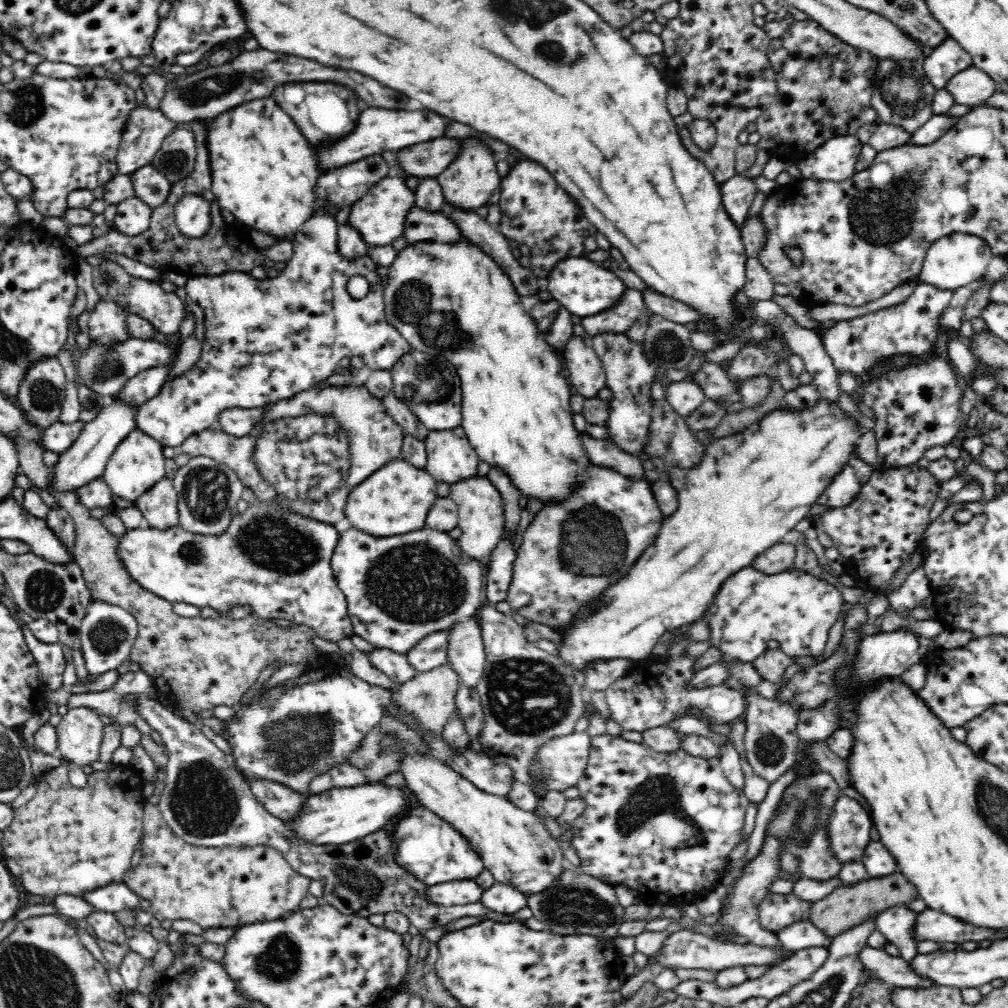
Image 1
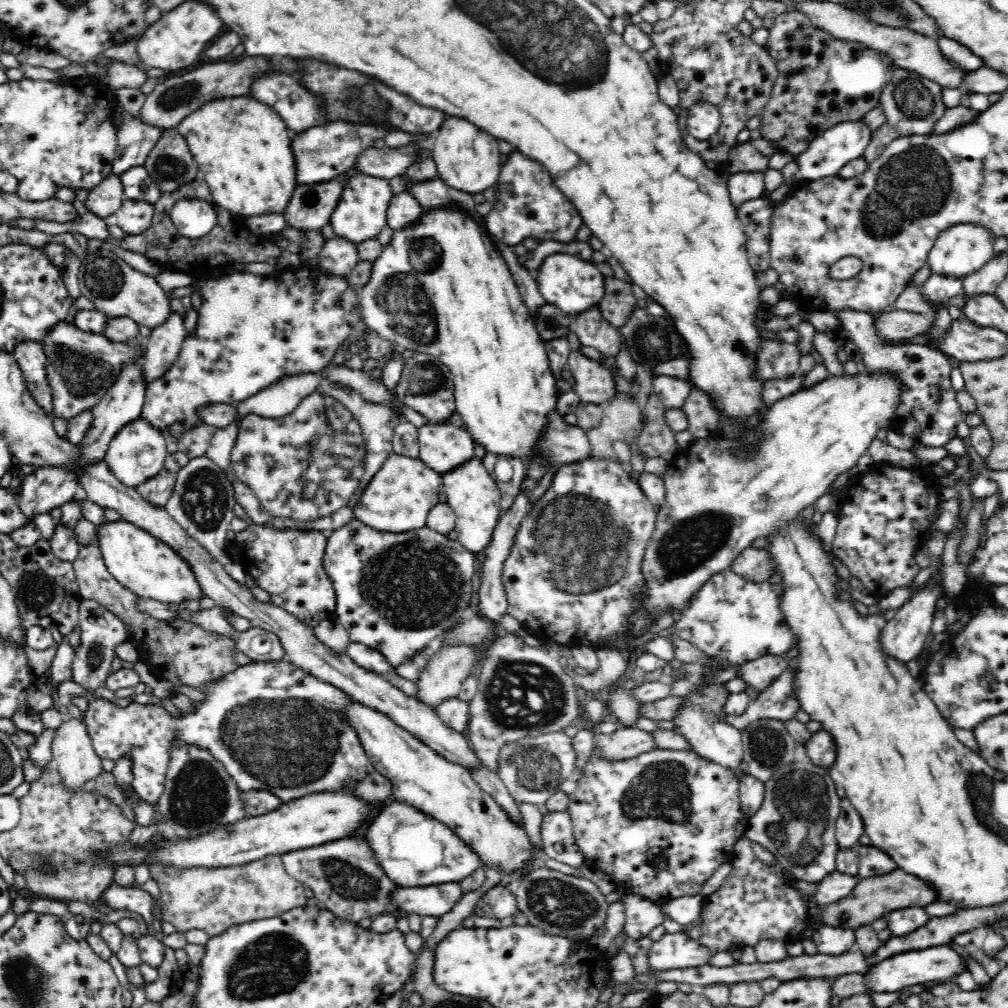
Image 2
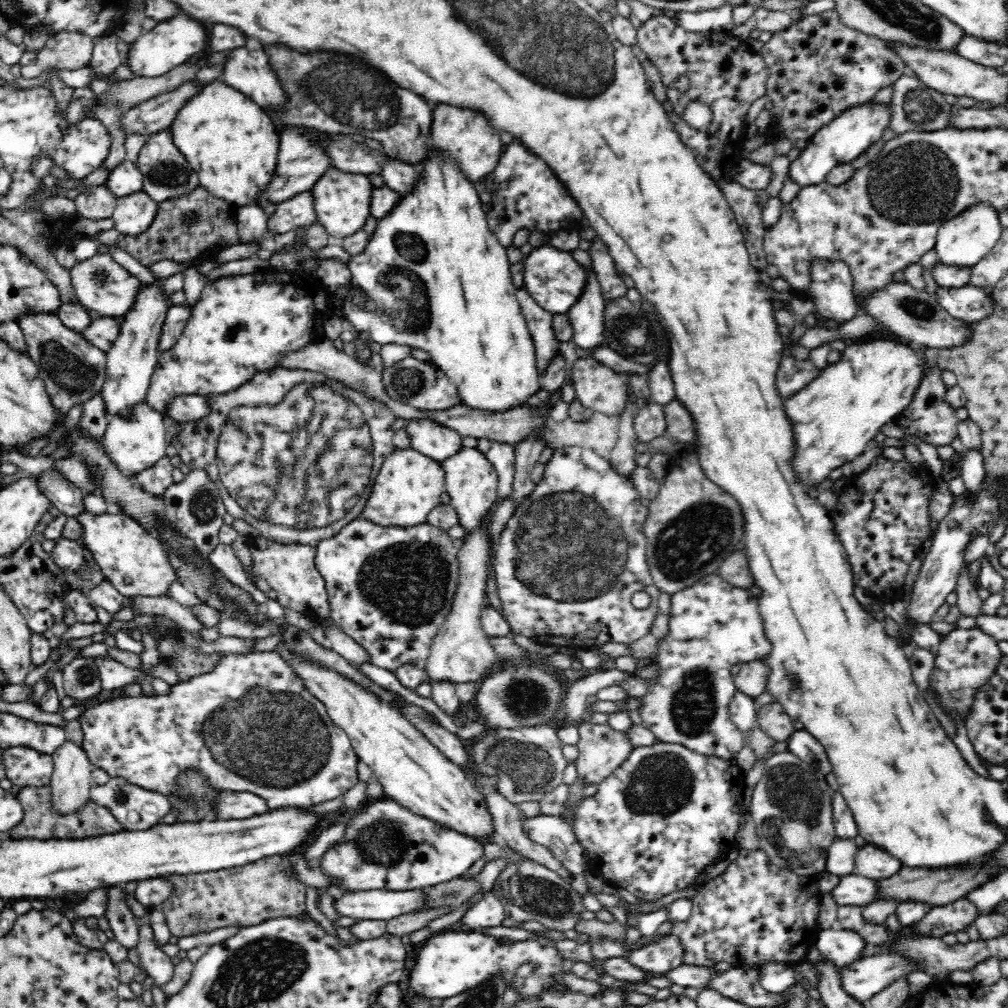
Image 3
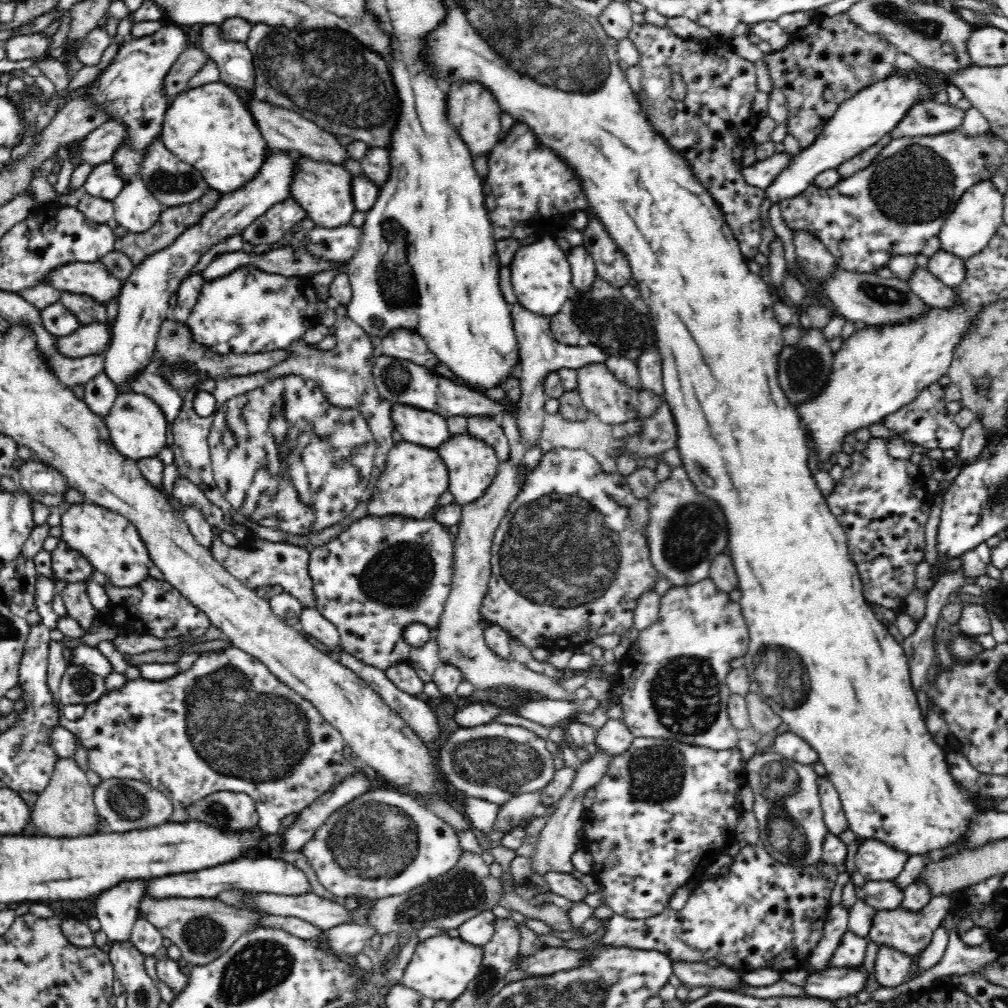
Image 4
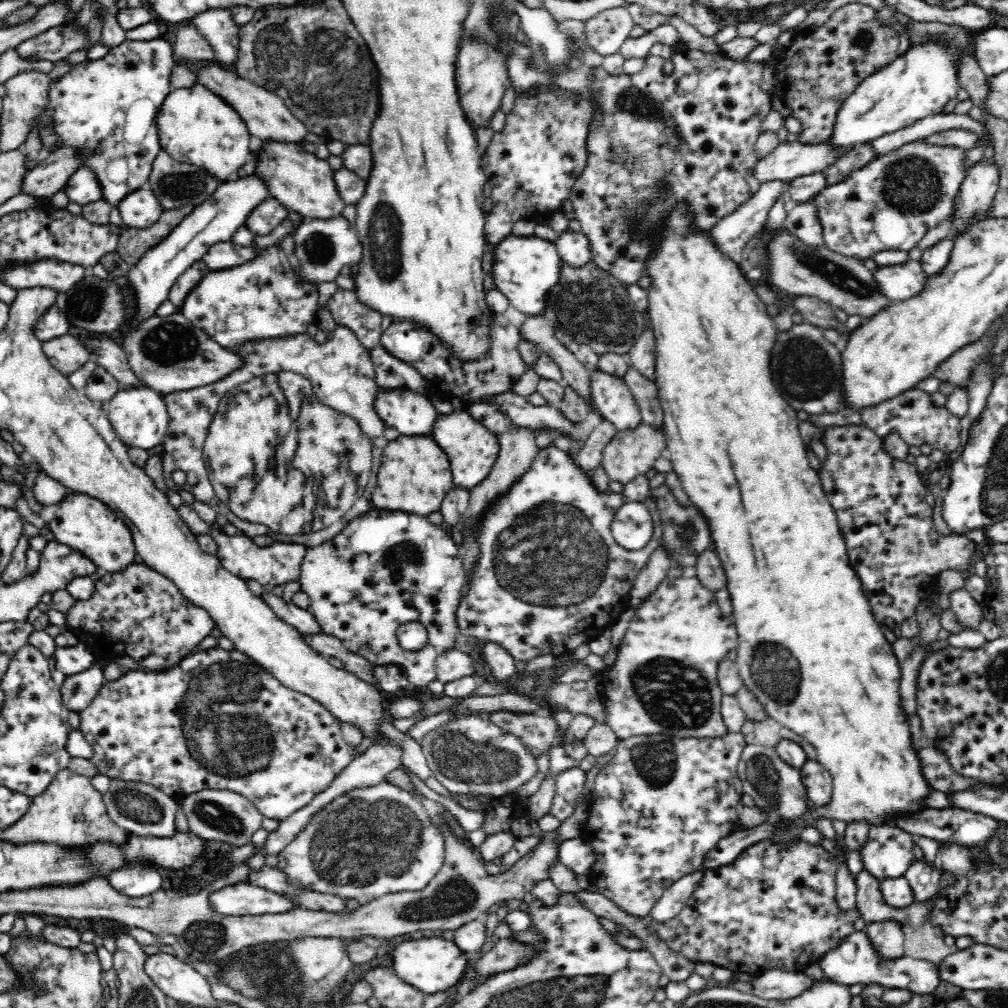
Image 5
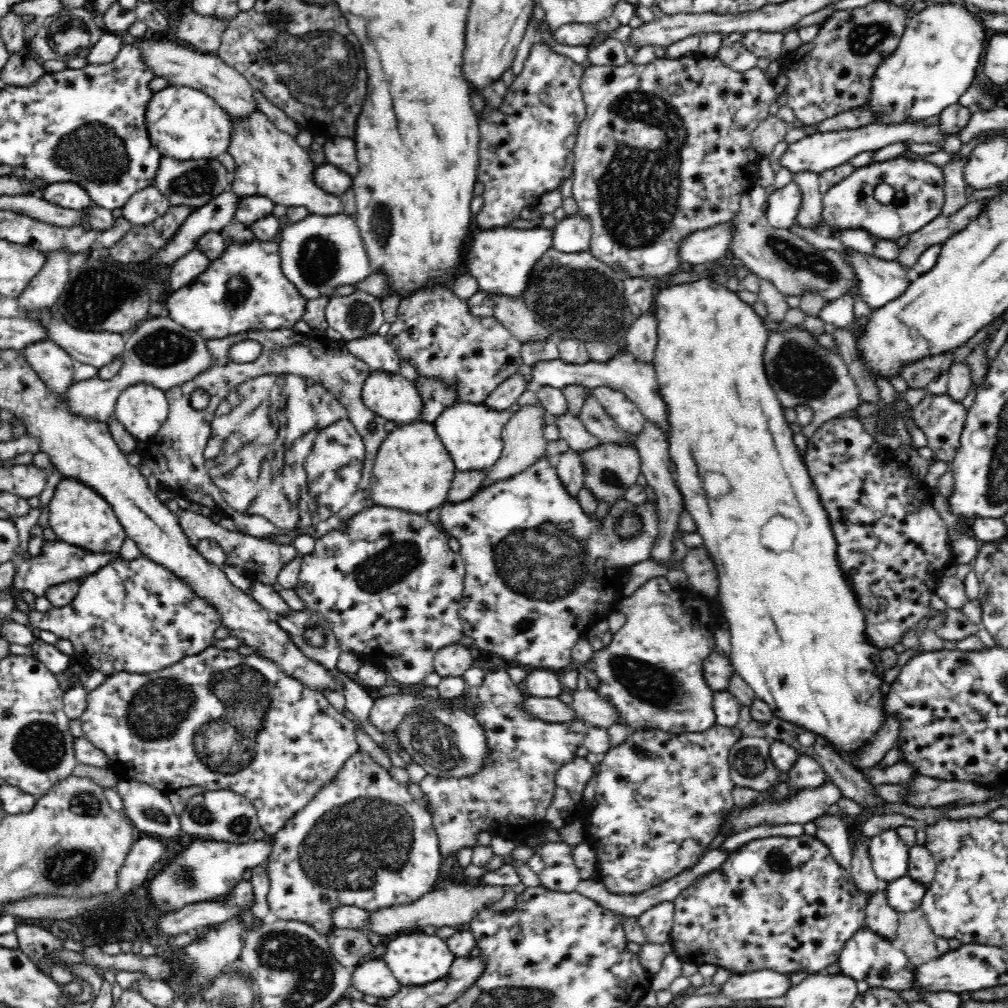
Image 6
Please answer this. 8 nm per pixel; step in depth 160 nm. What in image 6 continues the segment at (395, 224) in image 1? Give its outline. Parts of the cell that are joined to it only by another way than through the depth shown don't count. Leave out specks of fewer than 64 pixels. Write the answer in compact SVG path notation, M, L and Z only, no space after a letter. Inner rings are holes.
M258 110L253 111L248 117L238 118L229 115L233 130L231 133L228 153L234 159L235 171L230 175L230 191L238 197L265 196L276 204L284 206L305 206L310 213L320 216L330 216L343 212L342 200L339 195L327 193L313 182L313 171L317 168L310 159L307 151L300 148L295 138L286 132L280 132L268 118Z

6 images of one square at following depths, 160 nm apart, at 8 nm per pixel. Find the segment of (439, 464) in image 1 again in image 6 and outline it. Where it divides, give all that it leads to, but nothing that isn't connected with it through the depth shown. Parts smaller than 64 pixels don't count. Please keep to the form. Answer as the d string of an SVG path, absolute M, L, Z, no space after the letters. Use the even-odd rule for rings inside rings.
M370 370L360 394L366 407L396 425L420 421L422 399L413 382L398 371Z

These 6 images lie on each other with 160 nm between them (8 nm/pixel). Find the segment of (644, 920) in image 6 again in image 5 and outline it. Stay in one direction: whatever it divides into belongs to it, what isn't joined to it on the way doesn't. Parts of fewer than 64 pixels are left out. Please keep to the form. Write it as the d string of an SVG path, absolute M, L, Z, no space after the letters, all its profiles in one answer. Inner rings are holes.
M696 871L687 874L669 885L658 902L650 908L648 916L650 916L651 922L665 923L667 920L673 919L682 910L684 902L690 898L692 890L698 886L704 873L704 871Z

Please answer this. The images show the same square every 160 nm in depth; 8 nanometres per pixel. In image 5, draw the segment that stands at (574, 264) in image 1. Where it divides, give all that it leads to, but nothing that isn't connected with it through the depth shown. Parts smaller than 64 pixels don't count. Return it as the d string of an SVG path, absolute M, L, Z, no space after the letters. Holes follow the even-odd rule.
M535 235L504 238L493 246L491 277L499 290L516 310L526 314L544 312L550 288L560 280L560 266L563 260L558 255L554 242L543 240Z

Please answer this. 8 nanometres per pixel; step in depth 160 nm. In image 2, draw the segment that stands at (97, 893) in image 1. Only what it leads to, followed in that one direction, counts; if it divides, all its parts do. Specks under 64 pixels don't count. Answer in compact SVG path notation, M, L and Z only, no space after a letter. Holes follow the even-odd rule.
M110 885L104 892L105 902L111 906L112 910L130 910L146 918L150 917L152 897L146 890L137 886L130 888Z

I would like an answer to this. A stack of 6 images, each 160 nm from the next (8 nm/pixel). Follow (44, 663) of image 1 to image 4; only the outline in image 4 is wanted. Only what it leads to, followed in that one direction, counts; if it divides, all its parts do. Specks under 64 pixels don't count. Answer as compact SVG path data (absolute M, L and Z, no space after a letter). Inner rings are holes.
M232 646L218 651L201 653L191 668L182 670L169 679L152 681L140 676L134 680L126 680L124 686L118 686L110 692L106 691L98 698L97 702L86 705L86 710L78 721L68 721L63 717L60 720L60 725L79 738L80 744L87 752L89 770L97 772L102 781L112 778L140 780L163 792L173 802L175 808L192 804L192 802L203 799L213 792L230 791L247 794L252 797L254 805L256 805L259 816L257 828L262 833L262 838L278 833L282 818L310 806L316 798L322 796L326 790L330 790L330 787L340 784L346 774L360 769L350 765L347 758L344 757L345 740L339 731L321 716L320 711L309 700L284 685L260 660Z

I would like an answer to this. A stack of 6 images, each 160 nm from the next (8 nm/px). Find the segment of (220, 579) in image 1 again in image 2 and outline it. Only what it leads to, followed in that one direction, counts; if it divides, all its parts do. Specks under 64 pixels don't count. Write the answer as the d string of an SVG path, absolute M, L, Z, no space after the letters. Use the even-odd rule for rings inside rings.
M124 519L104 521L96 526L98 548L108 572L126 590L139 598L152 598L164 603L182 602L203 598L188 563L174 552L172 547L158 540L142 528ZM251 523L246 530L235 534L236 543L244 547L245 558L241 564L245 572L250 572L260 589L270 593L272 603L282 608L292 617L298 618L302 623L314 628L323 621L335 621L337 597L332 582L322 566L325 554L327 534L320 531L297 531L271 529Z

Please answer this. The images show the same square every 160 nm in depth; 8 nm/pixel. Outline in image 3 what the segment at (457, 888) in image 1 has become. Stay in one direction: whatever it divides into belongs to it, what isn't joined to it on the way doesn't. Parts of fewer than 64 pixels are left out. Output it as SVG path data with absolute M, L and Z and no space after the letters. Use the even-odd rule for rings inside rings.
M420 889L393 891L363 890L344 892L334 899L338 918L347 916L355 920L390 920L406 914L424 904Z

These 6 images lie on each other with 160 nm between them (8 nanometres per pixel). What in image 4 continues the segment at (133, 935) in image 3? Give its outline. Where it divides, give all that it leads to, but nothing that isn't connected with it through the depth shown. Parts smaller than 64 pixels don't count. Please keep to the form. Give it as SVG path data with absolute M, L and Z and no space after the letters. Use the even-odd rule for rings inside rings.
M134 878L118 882L97 896L96 917L109 940L129 940L132 926L139 917L138 904L147 894L148 885L149 879Z

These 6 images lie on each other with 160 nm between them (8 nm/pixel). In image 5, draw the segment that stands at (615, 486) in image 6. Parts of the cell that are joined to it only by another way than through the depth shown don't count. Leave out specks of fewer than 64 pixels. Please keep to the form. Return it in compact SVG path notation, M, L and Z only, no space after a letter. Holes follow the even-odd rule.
M641 423L634 430L617 431L614 438L606 444L602 450L602 458L600 458L600 467L604 468L610 482L620 482L628 484L638 475L644 475L650 468L653 468L657 458L666 454L665 433L654 429L652 425Z

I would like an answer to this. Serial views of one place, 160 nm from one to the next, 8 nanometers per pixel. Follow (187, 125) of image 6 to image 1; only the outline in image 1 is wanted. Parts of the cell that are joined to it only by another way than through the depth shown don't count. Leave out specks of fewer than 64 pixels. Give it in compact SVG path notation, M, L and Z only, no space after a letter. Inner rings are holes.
M267 97L244 102L218 114L204 124L211 171L211 190L222 209L229 210L243 231L256 229L278 238L289 236L308 226L314 210L314 186L321 175L310 142L300 133L292 118ZM136 104L124 125L115 158L118 173L132 175L150 165L164 140L176 130L177 124L168 120L158 109Z

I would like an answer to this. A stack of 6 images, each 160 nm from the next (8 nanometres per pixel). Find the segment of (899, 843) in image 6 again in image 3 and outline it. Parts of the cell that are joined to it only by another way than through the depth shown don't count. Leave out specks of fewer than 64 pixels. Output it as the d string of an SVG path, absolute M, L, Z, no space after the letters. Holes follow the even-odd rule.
M865 844L857 850L853 874L879 881L890 878L893 874L900 872L903 867L903 863L898 861L898 858L883 848Z

